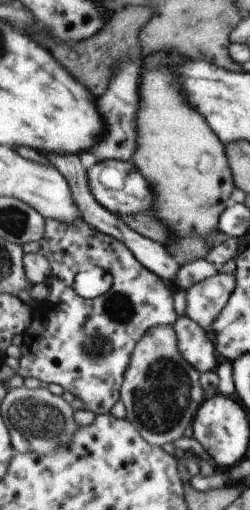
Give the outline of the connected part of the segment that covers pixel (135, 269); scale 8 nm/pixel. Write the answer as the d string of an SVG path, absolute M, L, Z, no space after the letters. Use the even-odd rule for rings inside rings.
M47 218L45 231L40 242L41 252L49 258L53 268L50 295L46 301L50 306L46 310L47 324L41 326L35 322L22 336L20 366L16 367L16 373L22 378L35 377L46 384L60 384L63 390L68 390L79 398L86 409L103 415L110 412L111 406L119 400L119 390L136 342L149 328L158 325L172 326L176 320L177 315L172 309L175 290L139 263L123 242L101 233L86 221L65 223L60 219ZM96 265L109 272L111 287L97 299L84 299L76 290L77 274Z

